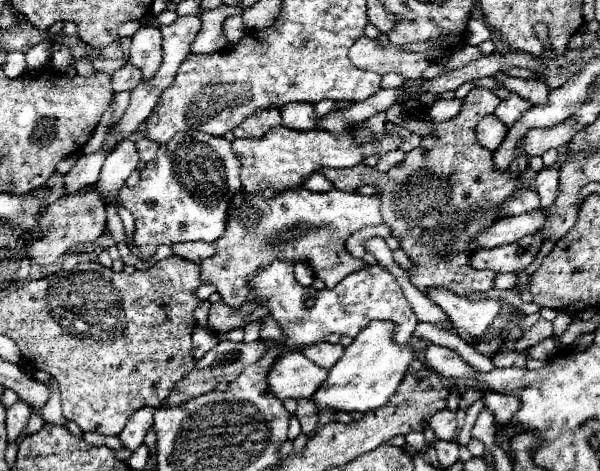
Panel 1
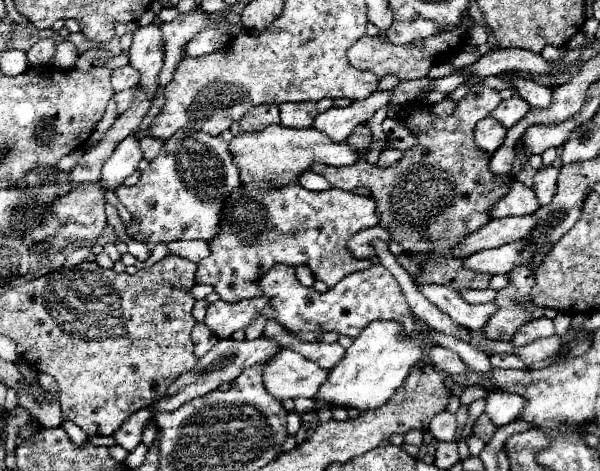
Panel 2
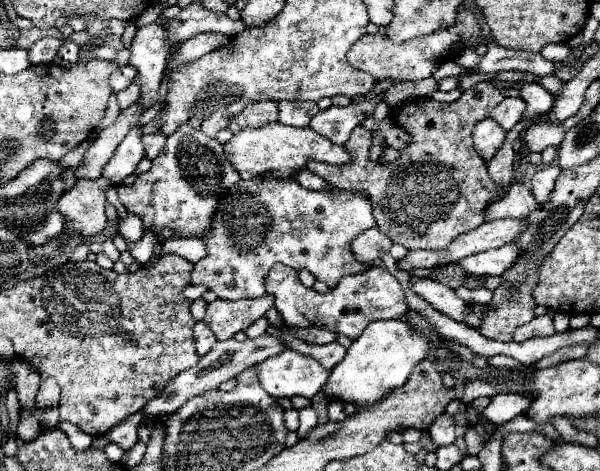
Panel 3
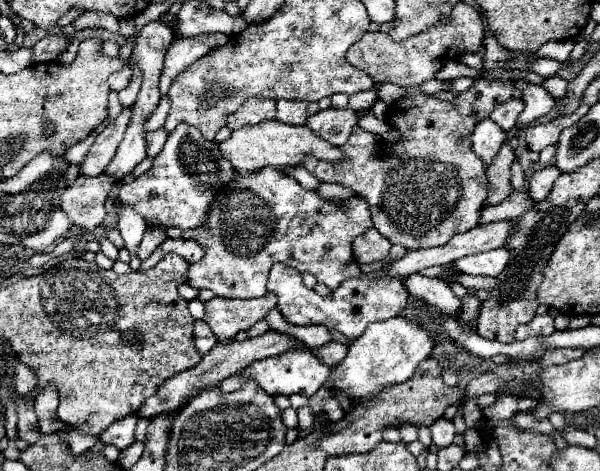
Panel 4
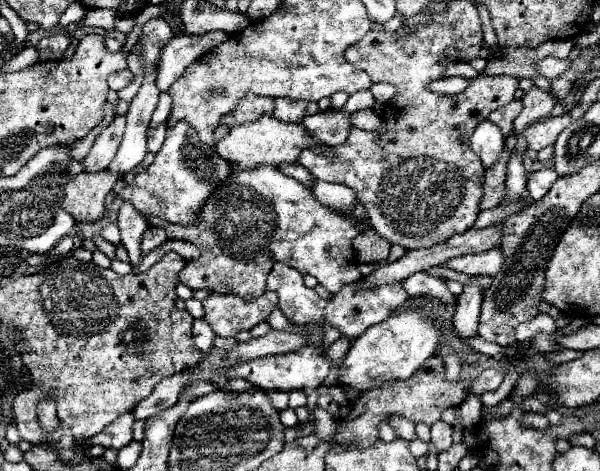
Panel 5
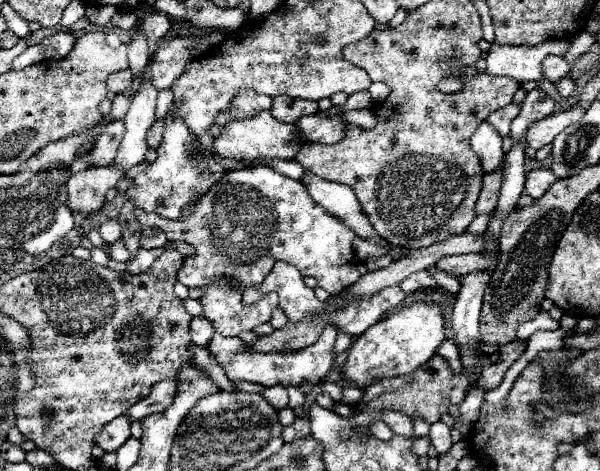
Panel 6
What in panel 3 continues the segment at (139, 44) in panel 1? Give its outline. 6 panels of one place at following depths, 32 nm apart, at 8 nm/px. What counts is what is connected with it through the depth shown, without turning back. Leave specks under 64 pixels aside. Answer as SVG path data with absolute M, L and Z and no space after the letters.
M148 24L136 30L130 46L130 66L140 74L140 92L148 100L148 108L158 100L158 88L164 72L164 56L168 52L168 40L164 40L164 28Z

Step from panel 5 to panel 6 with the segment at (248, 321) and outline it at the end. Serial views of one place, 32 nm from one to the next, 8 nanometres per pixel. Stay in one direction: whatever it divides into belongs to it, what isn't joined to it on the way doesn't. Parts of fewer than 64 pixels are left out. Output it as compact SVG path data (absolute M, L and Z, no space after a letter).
M220 284L220 288L206 288L200 302L204 306L204 318L212 322L218 334L238 336L242 330L254 330L268 322L272 310L278 306L278 296L270 292L260 302L244 304L242 294L232 284Z

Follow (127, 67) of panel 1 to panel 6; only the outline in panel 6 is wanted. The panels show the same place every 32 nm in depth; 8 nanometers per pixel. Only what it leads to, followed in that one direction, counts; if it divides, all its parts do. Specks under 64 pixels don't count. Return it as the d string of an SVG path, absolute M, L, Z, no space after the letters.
M122 70L122 72L116 72L112 76L108 76L108 88L112 92L122 92L124 88L128 88L128 84L132 82L132 72L130 70Z

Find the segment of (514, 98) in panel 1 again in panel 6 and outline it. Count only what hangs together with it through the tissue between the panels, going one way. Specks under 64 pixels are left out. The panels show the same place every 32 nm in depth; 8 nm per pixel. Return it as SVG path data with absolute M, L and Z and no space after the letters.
M508 104L496 112L492 112L492 116L488 116L488 122L500 132L500 136L506 136L510 132L510 122L520 114L520 104Z

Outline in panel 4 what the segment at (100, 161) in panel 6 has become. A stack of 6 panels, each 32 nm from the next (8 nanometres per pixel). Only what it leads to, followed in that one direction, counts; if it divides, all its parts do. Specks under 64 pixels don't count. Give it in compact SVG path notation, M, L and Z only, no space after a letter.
M124 108L120 116L96 136L96 142L86 154L86 160L80 164L80 176L100 176L104 172L118 144L124 138L124 132L130 124L130 116L132 116L132 108Z

